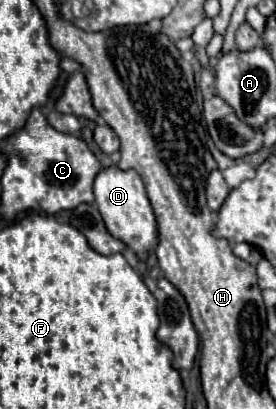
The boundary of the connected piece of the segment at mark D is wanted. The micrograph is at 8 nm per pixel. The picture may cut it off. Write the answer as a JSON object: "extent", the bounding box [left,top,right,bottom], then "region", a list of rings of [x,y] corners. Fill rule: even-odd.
{"extent":[94,165,156,257],"region":[[[116,165],[106,167],[94,179],[94,197],[108,231],[116,239],[124,241],[138,257],[146,257],[146,253],[156,245],[156,217],[140,175],[134,169],[122,171]]]}

